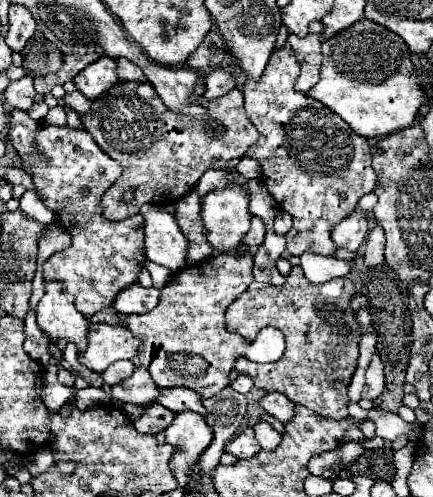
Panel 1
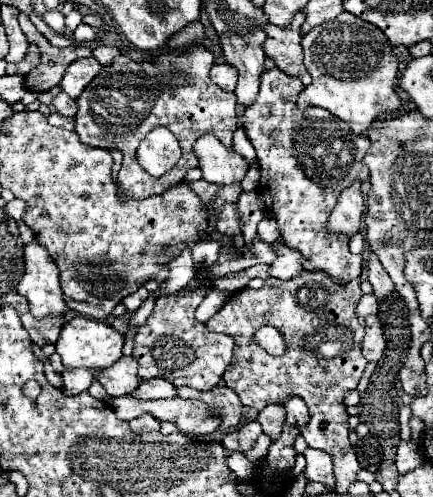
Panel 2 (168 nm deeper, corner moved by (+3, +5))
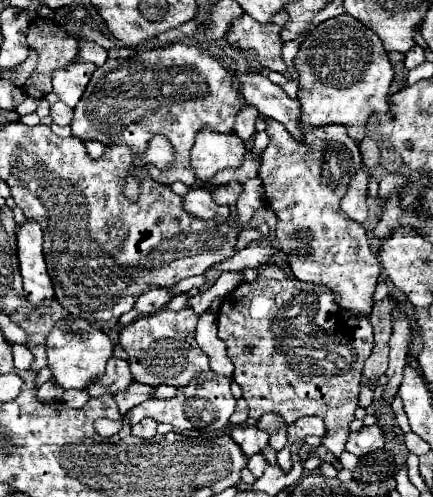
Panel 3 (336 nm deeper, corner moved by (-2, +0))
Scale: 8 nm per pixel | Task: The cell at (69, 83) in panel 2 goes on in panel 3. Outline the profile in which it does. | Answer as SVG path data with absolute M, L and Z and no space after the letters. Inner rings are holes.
M72 63L52 75L54 93L64 101L68 107L76 107L80 101L80 95L84 93L84 87L88 85L88 79L94 75L96 65L94 63Z

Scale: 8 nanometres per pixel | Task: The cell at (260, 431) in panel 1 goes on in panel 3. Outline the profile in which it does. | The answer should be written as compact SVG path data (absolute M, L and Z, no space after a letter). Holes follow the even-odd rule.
M256 453L256 455L252 455L252 457L248 459L248 469L250 469L256 477L262 477L266 465L268 465L268 461L266 461L264 453Z

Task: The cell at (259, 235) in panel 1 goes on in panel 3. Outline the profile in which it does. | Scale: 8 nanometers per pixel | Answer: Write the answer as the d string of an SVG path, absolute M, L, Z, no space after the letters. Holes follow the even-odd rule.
M196 187L192 189L188 195L184 195L184 209L192 215L196 215L198 219L212 219L216 223L226 223L228 221L228 209L218 205L212 197L210 191Z

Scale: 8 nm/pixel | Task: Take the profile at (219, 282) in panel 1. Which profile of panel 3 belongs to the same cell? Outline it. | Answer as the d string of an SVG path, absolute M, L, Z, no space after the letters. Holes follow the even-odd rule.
M186 307L178 313L160 309L152 315L138 317L134 323L126 325L120 333L120 345L130 355L134 379L152 387L158 385L186 387L192 381L192 377L208 371L210 357L196 343L194 337L196 323L198 323L198 315L190 307Z

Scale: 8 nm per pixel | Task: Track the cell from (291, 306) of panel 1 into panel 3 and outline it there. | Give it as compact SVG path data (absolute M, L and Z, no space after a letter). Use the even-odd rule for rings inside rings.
M276 267L262 271L254 283L242 283L224 297L218 311L218 339L226 343L226 353L234 365L234 381L242 387L242 397L248 401L250 417L260 419L264 413L280 413L286 423L294 423L304 415L316 415L326 423L322 447L334 457L340 457L350 435L350 423L358 407L358 391L362 367L372 353L372 325L364 315L352 315L336 307L332 291L316 283L304 283L288 277Z

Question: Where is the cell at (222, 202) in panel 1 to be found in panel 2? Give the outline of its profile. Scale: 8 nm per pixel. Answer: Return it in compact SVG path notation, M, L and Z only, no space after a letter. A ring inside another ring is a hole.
M203 134L195 142L193 152L203 172L203 180L213 184L237 184L249 168L249 162L241 154L221 144L213 134Z

